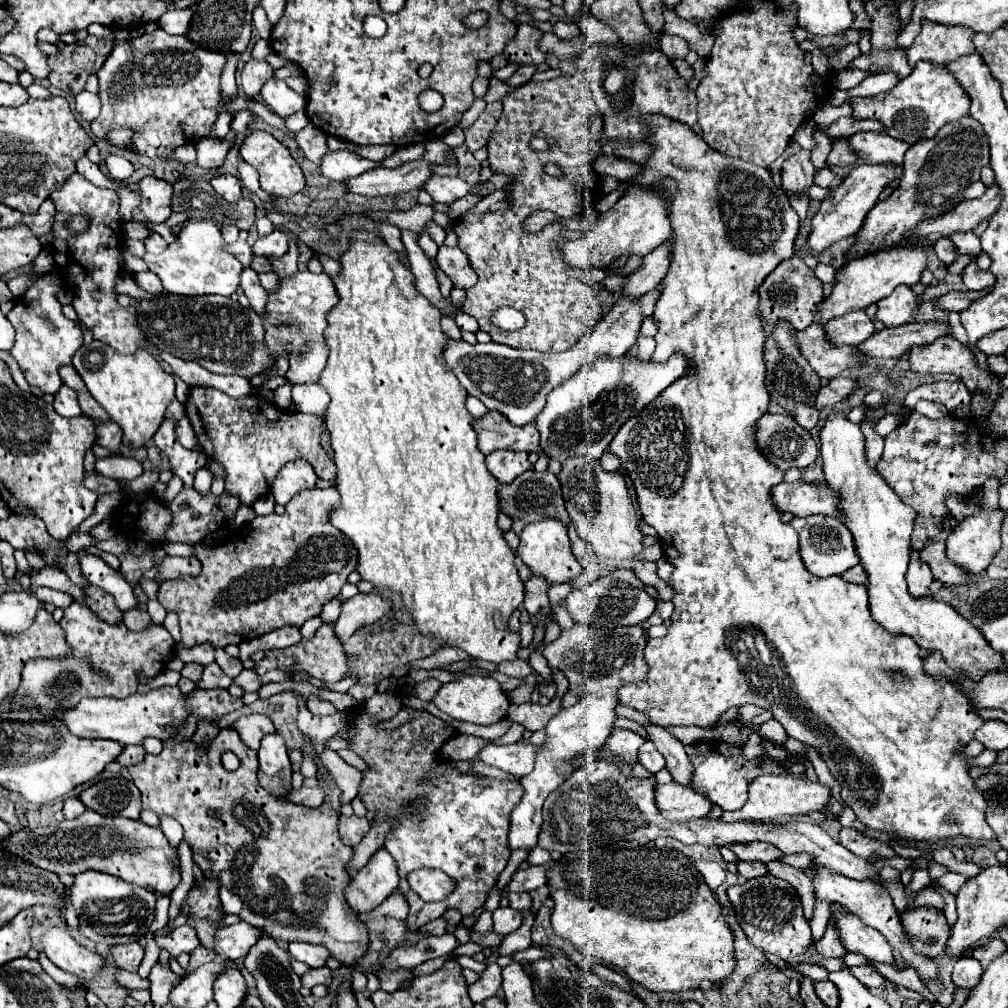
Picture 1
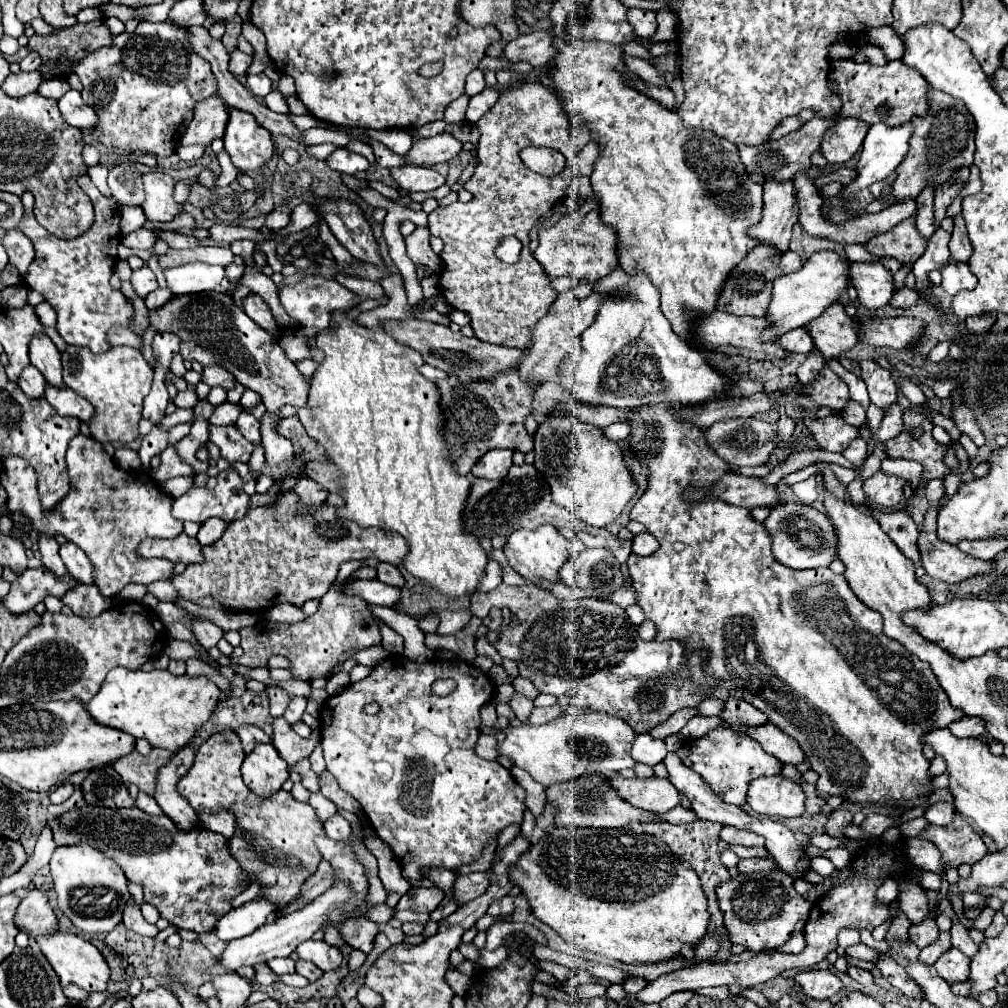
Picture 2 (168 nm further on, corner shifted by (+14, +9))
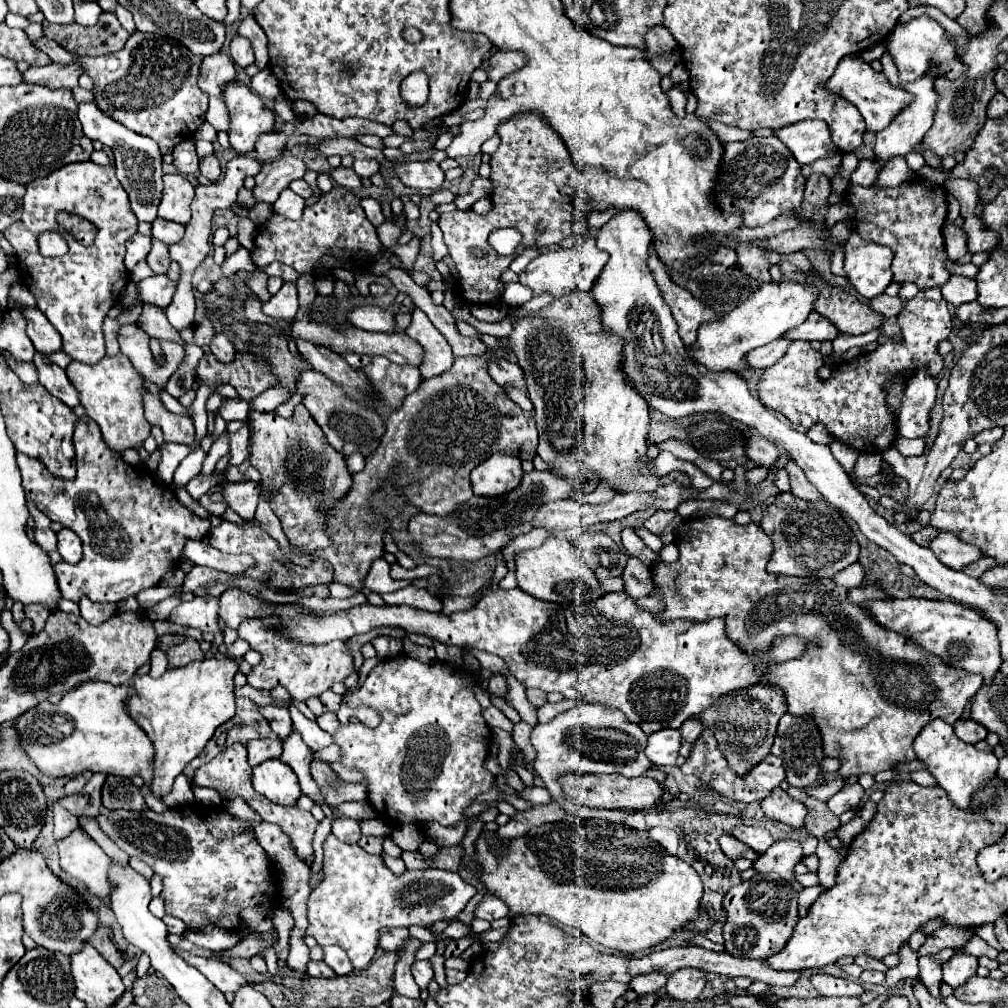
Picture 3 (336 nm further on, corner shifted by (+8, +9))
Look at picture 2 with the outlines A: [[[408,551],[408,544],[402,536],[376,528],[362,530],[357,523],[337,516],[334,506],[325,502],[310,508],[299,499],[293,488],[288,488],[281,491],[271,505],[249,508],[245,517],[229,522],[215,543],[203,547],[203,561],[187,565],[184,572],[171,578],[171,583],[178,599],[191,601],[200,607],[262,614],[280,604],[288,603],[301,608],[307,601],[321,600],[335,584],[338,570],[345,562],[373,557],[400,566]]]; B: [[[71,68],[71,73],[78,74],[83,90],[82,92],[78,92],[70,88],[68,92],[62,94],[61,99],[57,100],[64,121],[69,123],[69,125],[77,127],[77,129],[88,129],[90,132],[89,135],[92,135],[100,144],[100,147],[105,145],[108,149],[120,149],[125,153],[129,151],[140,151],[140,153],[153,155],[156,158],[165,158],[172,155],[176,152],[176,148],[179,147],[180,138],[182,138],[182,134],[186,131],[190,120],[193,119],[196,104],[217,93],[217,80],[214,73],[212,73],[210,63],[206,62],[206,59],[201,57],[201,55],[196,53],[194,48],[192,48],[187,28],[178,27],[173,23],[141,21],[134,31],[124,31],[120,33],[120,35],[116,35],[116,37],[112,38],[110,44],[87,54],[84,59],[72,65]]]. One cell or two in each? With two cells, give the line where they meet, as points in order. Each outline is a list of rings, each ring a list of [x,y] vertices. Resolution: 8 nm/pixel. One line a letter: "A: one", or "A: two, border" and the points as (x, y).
A: one
B: two, border (81, 92), (81, 99), (97, 117), (97, 120), (89, 130)

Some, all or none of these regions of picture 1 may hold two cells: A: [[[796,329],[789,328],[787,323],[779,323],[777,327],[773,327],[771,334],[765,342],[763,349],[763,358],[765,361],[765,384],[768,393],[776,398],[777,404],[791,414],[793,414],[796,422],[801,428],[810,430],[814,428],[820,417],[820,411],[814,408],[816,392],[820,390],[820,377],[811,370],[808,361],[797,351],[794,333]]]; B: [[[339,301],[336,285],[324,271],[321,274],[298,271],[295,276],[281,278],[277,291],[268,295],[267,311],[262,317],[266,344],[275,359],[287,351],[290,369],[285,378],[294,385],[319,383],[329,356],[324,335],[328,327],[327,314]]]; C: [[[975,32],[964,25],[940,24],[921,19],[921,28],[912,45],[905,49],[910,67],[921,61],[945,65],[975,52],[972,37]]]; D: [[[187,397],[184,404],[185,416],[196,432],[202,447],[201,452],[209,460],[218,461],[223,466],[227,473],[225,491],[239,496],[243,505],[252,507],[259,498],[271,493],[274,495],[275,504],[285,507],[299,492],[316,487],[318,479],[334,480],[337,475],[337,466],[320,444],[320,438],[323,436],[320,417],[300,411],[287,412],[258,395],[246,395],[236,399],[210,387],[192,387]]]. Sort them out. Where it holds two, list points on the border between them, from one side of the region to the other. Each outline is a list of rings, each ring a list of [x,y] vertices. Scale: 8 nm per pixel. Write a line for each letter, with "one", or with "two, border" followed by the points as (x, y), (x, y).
A: one
B: one
C: one
D: two, border (319, 478), (305, 459), (295, 457), (276, 473), (271, 481), (270, 492)

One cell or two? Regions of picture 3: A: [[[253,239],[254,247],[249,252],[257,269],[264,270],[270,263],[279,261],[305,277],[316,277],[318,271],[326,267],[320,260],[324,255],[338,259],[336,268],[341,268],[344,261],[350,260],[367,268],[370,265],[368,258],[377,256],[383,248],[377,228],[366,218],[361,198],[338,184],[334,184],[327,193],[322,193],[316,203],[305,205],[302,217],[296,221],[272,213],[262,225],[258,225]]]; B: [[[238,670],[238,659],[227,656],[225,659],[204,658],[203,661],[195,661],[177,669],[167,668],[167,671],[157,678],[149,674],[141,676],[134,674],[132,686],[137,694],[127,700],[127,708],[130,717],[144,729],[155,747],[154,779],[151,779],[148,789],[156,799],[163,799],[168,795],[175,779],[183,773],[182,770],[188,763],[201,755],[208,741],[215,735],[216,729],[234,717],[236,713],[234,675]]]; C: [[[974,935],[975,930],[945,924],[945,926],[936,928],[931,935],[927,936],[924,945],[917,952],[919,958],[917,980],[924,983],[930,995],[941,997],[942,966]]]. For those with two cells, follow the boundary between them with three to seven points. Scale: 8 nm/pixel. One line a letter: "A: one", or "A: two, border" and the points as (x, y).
A: one
B: one
C: two, border (956, 950), (946, 947), (938, 952), (922, 955), (919, 958)

